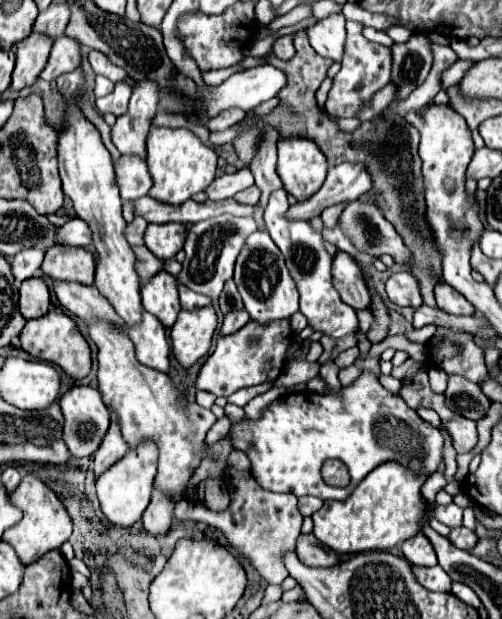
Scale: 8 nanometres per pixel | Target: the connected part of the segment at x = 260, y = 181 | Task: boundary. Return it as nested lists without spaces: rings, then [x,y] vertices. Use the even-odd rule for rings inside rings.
[[[265,129],[261,141],[259,141],[259,149],[255,153],[255,159],[251,161],[249,169],[253,171],[255,175],[255,185],[261,189],[261,199],[259,203],[255,205],[255,213],[253,213],[253,219],[257,221],[259,229],[263,231],[265,229],[265,223],[263,223],[263,209],[269,201],[269,195],[281,187],[281,179],[275,171],[275,165],[277,165],[277,149],[275,149],[275,143],[277,143],[277,133],[275,129]]]

